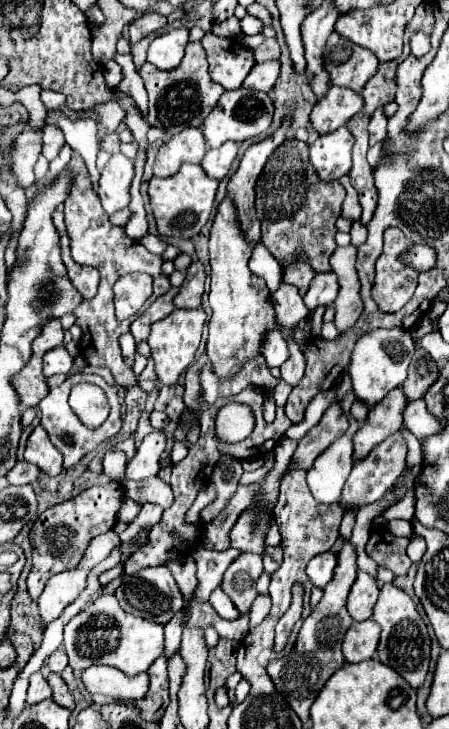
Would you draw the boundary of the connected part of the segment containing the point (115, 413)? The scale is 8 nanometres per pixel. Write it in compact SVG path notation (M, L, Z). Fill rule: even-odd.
M79 373L79 375L73 375L73 377L67 377L67 381L63 381L61 385L49 389L47 397L39 403L39 409L41 409L41 425L45 427L45 431L49 433L49 439L51 443L63 453L63 467L69 469L73 467L75 463L79 463L81 457L85 457L89 451L97 449L103 441L107 441L109 437L117 435L119 429L121 429L121 415L119 415L119 399L117 399L117 387L111 387L105 383L103 377L99 375L85 375L85 373ZM79 381L89 381L89 383L95 383L99 385L105 393L107 393L107 399L109 399L109 405L111 405L111 413L107 417L107 421L99 427L99 429L89 429L85 427L79 417L71 411L69 403L67 403L67 397L69 397L69 391L71 391L71 385L73 383L79 383Z

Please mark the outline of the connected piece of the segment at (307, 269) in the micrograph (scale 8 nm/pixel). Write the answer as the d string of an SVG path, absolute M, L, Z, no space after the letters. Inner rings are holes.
M297 259L295 263L291 263L283 269L283 283L295 285L299 289L299 295L305 295L313 275L315 275L315 271L311 269L311 265L305 263L305 259Z

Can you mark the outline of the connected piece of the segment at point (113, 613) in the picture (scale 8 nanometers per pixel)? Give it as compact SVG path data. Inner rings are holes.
M115 595L97 597L65 625L65 649L69 667L75 671L85 671L91 665L111 665L127 675L139 675L153 665L163 647L163 625L125 613Z

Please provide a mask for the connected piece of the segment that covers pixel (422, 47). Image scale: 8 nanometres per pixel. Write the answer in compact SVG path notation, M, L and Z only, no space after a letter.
M415 33L413 35L413 39L411 39L411 55L415 55L415 57L421 57L421 55L425 55L429 51L429 35L425 35L425 33Z

